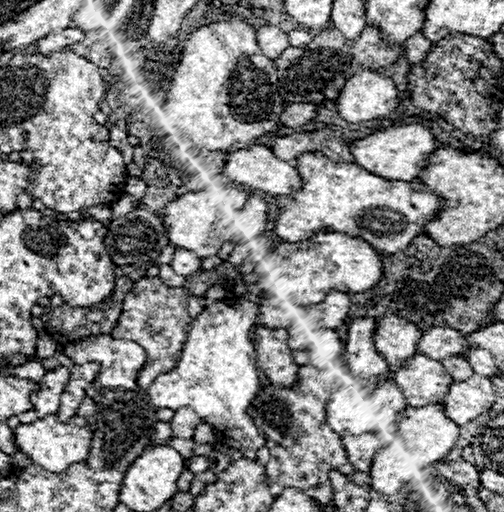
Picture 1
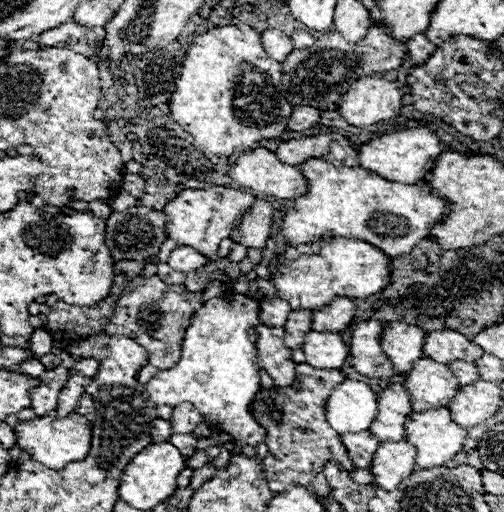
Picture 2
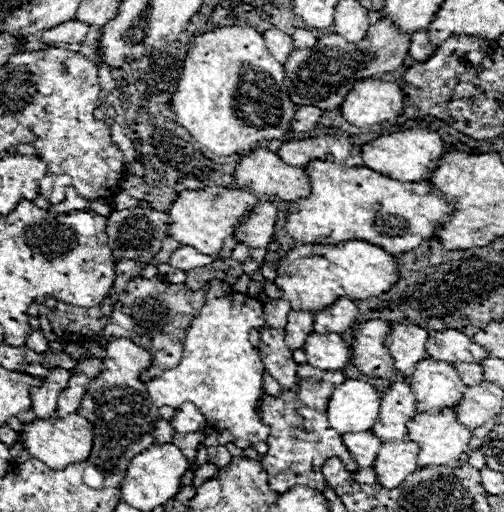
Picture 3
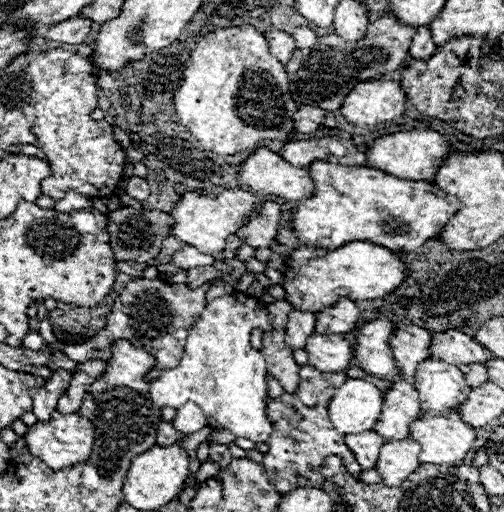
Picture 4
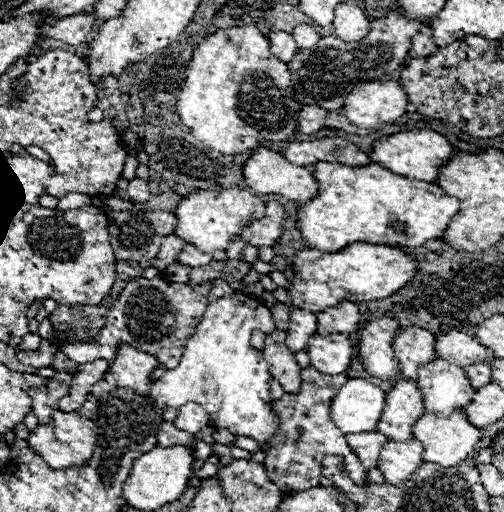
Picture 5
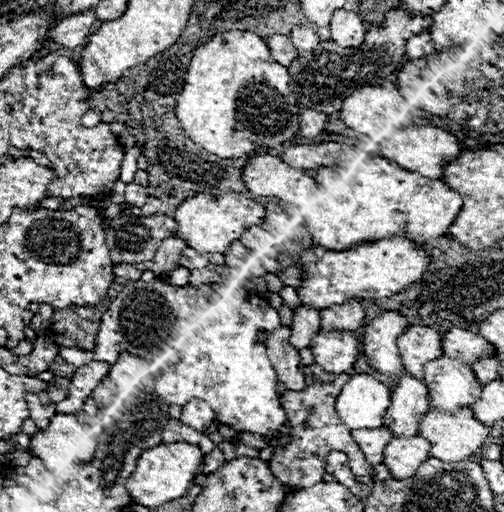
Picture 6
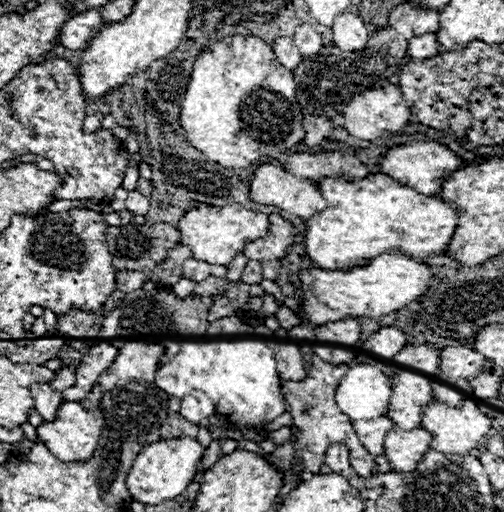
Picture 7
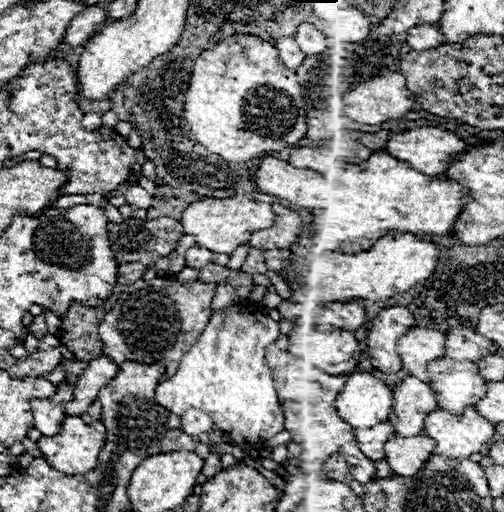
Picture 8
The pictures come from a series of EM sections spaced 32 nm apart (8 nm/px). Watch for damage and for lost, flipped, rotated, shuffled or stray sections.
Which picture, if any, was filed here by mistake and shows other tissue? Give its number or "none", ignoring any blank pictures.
none

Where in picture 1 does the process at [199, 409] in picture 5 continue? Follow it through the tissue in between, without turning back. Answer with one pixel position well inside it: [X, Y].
[184, 425]

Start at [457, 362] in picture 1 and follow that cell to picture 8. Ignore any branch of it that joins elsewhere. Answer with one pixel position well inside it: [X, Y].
[494, 369]

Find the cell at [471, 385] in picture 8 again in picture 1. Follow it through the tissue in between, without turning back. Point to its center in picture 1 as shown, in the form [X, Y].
[425, 382]

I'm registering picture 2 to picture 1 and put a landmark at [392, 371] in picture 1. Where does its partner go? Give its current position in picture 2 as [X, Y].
[395, 374]

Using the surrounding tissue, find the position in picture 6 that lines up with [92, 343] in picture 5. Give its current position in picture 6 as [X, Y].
[89, 346]

